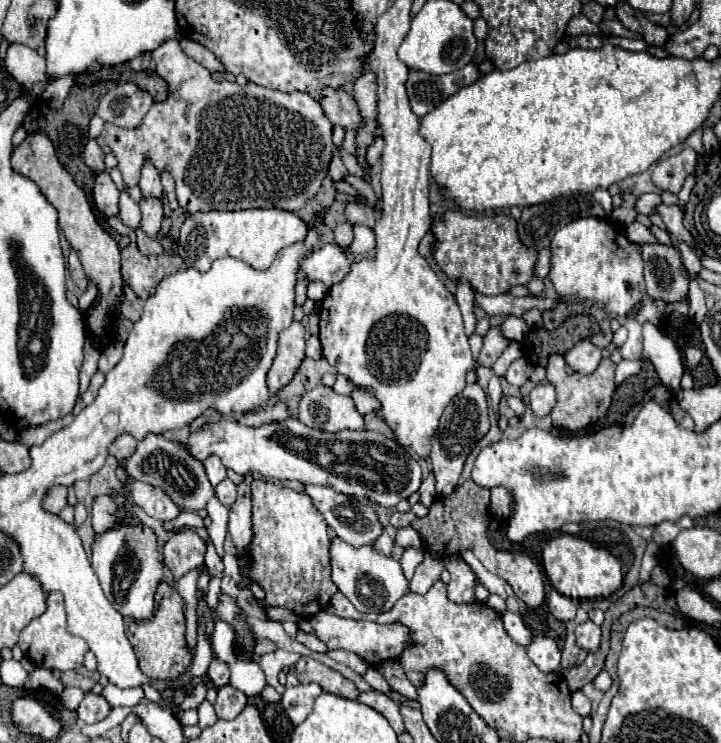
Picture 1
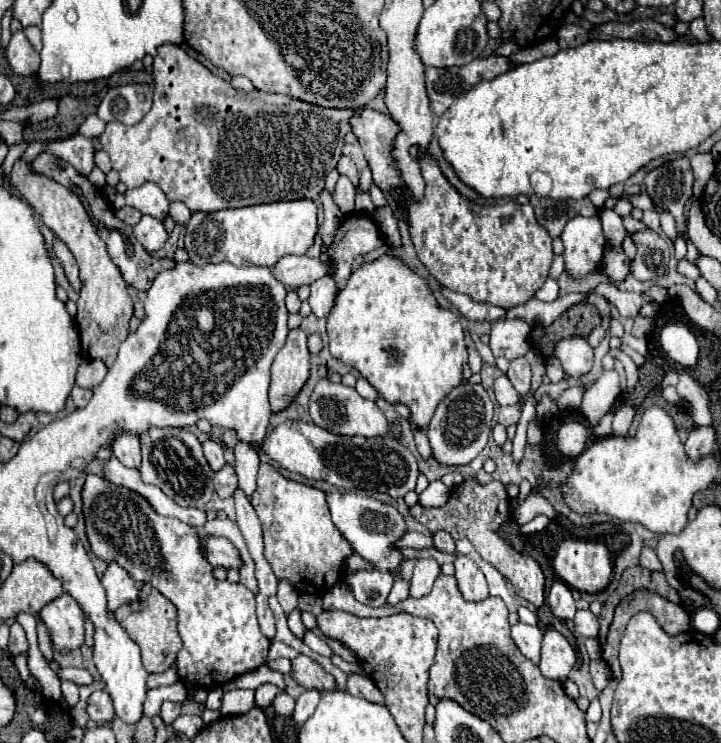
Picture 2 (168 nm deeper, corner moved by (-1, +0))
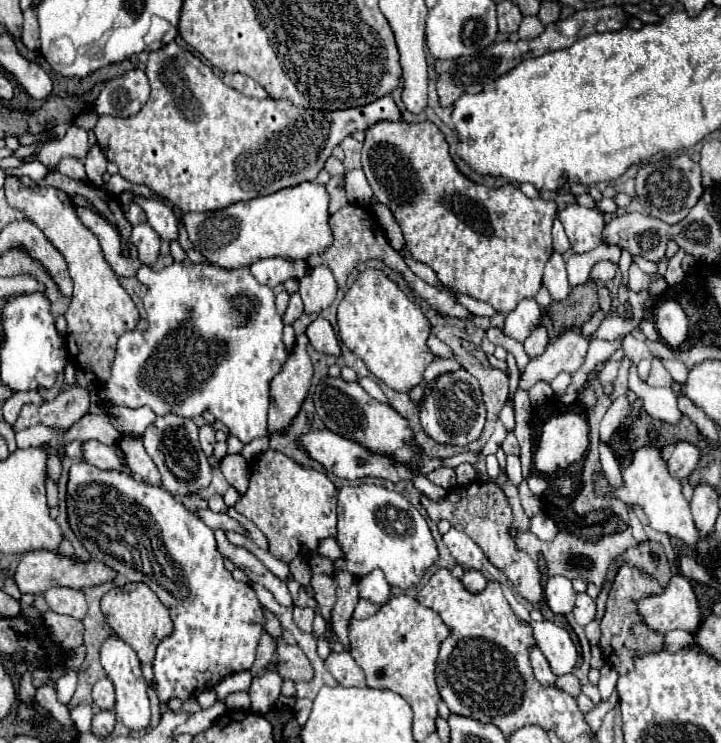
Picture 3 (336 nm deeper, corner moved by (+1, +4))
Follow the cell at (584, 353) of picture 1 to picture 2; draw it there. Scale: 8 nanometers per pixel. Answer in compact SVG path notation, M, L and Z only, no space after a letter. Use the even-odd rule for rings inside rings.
M583 337L559 341L555 347L555 357L561 361L565 373L573 379L587 375L593 367L593 347Z

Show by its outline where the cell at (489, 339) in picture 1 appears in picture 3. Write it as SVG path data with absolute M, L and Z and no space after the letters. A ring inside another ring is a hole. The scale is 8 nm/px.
M523 299L523 301L519 301L517 309L507 315L503 333L517 339L519 343L523 343L531 335L531 331L539 325L539 317L541 317L541 307L537 305L537 301Z

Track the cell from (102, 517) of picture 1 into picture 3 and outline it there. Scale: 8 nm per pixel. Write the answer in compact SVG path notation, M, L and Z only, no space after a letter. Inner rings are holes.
M77 461L69 467L67 515L73 533L91 557L103 561L129 581L139 579L149 585L171 611L173 633L157 645L157 655L153 659L153 685L161 703L167 703L171 697L187 699L187 689L191 689L191 697L197 697L213 689L227 675L251 669L263 633L259 599L247 583L239 583L231 577L223 565L223 555L217 551L213 529L179 499L163 487L147 485L129 473L115 469L101 471L87 461Z

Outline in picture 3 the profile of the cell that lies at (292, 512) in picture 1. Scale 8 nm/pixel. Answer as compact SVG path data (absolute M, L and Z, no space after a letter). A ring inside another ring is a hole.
M267 449L251 471L249 489L235 509L251 519L269 539L269 553L283 563L291 563L301 553L301 545L317 549L319 539L337 535L337 487L323 471L295 463L291 457Z

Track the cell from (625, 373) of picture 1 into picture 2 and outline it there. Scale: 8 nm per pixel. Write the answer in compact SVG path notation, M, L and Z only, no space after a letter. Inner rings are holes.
M615 369L605 371L593 387L589 387L583 395L583 413L587 417L587 421L593 425L595 421L599 421L613 405L613 401L619 397L621 393L621 381L619 381L619 373Z

